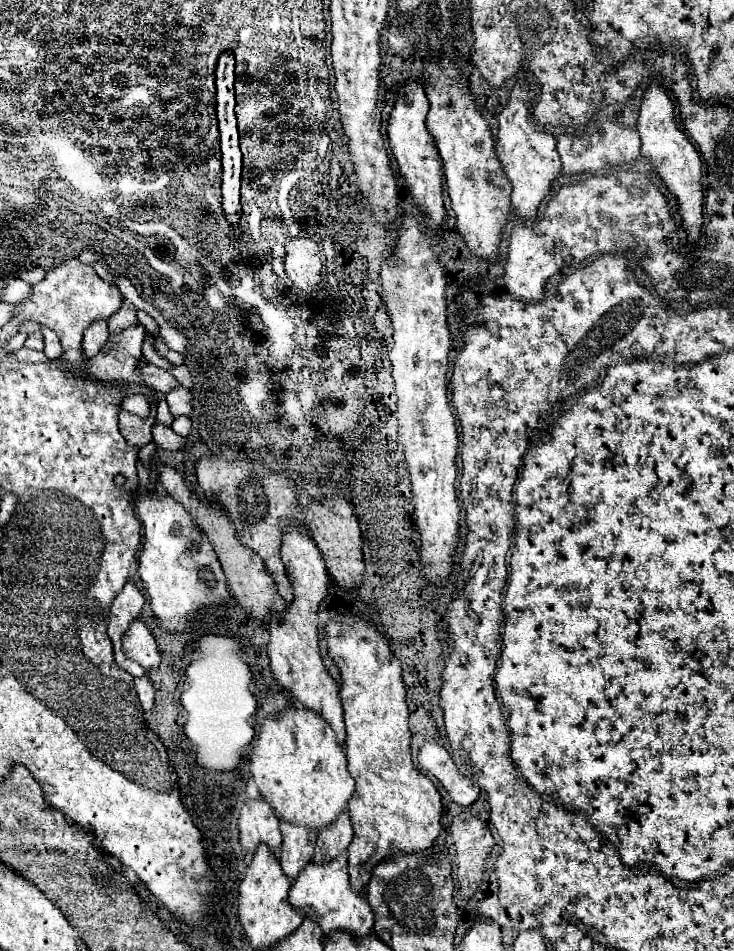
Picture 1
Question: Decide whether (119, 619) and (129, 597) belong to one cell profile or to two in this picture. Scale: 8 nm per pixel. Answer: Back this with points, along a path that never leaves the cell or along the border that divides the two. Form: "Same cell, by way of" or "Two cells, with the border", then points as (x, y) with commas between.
Same cell, by way of (125, 609)

